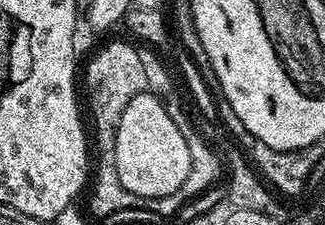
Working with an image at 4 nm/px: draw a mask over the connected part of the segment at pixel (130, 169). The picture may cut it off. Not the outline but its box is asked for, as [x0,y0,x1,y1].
[116,92,190,198]

